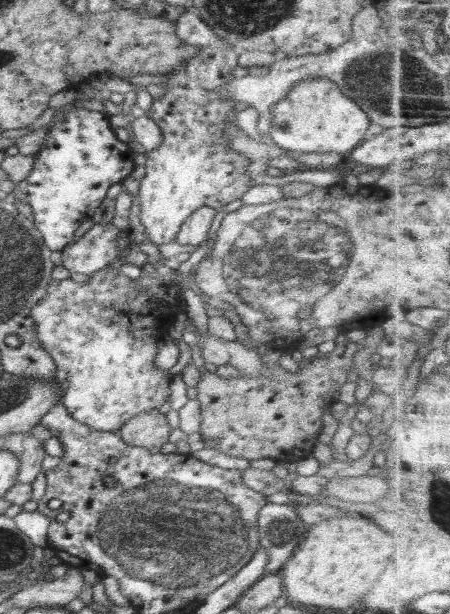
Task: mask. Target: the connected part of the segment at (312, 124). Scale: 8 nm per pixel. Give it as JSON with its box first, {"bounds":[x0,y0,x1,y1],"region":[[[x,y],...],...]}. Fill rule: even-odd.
{"bounds":[268,78,375,153],"region":[[[326,78],[302,80],[287,92],[281,104],[271,107],[268,137],[292,152],[350,153],[375,130],[366,112]]]}

